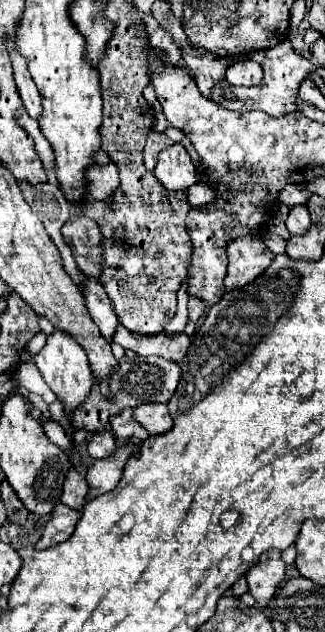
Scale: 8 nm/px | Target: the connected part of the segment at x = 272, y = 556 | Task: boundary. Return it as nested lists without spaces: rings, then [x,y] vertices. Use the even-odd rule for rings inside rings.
[[[267,550],[261,554],[259,562],[247,572],[249,594],[255,598],[257,606],[267,606],[285,578],[285,562],[281,560],[279,550]]]

